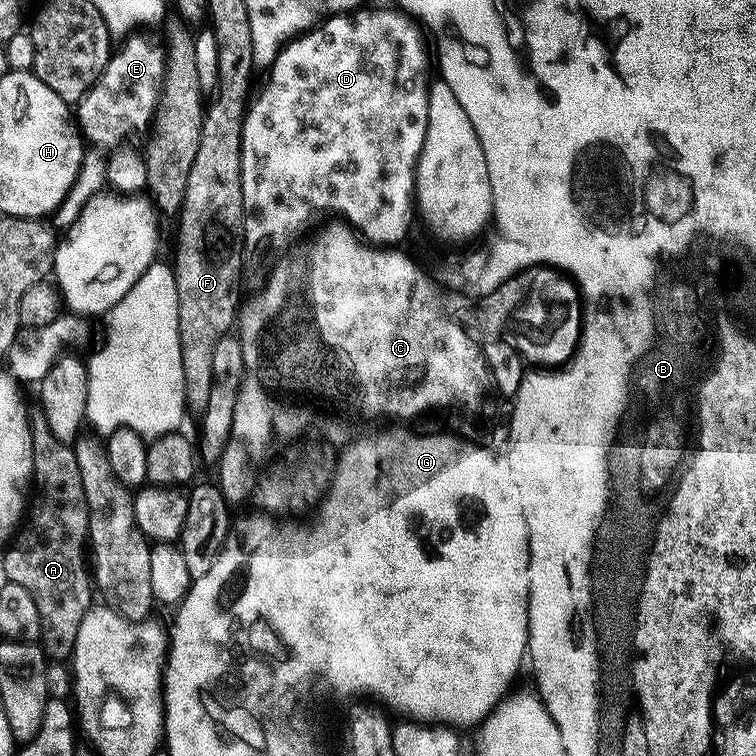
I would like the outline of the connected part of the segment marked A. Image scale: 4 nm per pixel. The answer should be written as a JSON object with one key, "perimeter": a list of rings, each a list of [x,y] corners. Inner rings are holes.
{"perimeter":[[[40,407],[29,411],[28,425],[32,435],[34,491],[26,519],[3,553],[4,572],[8,575],[5,576],[7,583],[26,586],[38,602],[38,614],[42,614],[44,627],[40,640],[45,657],[64,662],[71,657],[76,627],[82,622],[85,611],[94,604],[94,584],[86,563],[86,490],[82,490],[82,470],[78,468],[75,447],[54,438],[54,430],[50,430]]]}

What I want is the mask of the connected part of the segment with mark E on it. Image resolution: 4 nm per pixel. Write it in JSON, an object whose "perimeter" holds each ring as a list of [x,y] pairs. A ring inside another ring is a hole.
{"perimeter":[[[132,34],[123,41],[120,49],[108,58],[104,73],[92,83],[88,93],[74,108],[74,116],[83,139],[97,149],[116,148],[127,136],[140,132],[151,125],[160,92],[164,89],[166,52],[148,36]]]}

